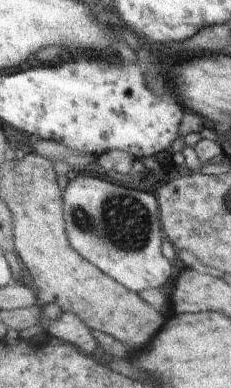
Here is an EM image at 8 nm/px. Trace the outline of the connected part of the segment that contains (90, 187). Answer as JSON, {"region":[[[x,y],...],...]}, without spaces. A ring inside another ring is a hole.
{"region":[[[79,175],[70,180],[64,198],[67,233],[83,257],[89,257],[89,261],[97,263],[99,269],[105,269],[105,273],[117,277],[117,281],[137,293],[147,289],[163,289],[171,283],[176,272],[173,262],[165,257],[163,251],[167,235],[162,222],[161,202],[153,193],[116,185],[93,175]]]}

